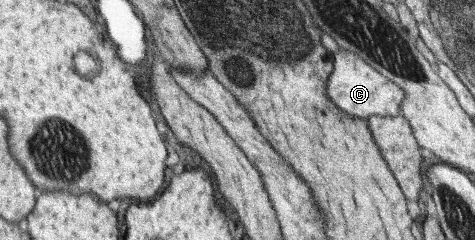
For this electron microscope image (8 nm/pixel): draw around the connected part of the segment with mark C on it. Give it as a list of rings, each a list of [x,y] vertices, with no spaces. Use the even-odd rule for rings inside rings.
[[[339,50],[333,56],[335,63],[331,77],[328,79],[328,95],[330,100],[347,115],[368,120],[373,115],[395,116],[400,114],[402,103],[406,98],[404,88],[394,84],[392,80],[386,79],[379,71],[375,70],[365,59]]]

